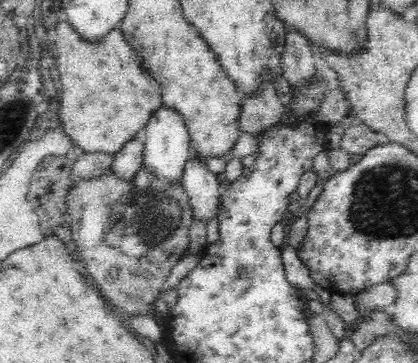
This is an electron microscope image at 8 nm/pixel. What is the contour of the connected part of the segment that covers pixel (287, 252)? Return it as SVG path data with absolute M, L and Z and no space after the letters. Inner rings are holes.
M290 243L279 249L282 263L284 263L286 280L303 292L317 293L319 295L318 301L324 306L328 306L331 300L331 292L314 281L310 273L310 268L302 261L297 249L292 247Z

